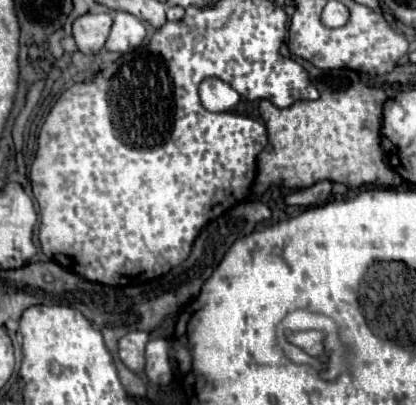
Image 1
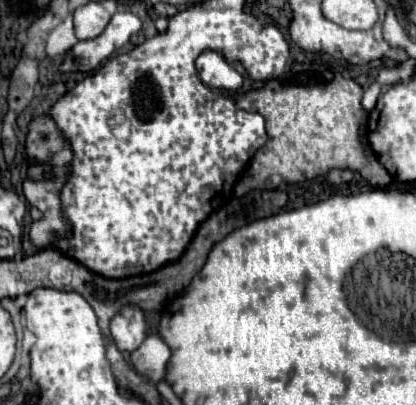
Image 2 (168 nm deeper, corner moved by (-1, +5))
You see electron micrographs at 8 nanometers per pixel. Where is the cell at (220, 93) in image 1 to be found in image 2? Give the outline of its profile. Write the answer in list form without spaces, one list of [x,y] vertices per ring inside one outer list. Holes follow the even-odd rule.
[[[204,52],[196,60],[200,80],[210,88],[224,88],[224,76],[220,76],[220,54]]]

